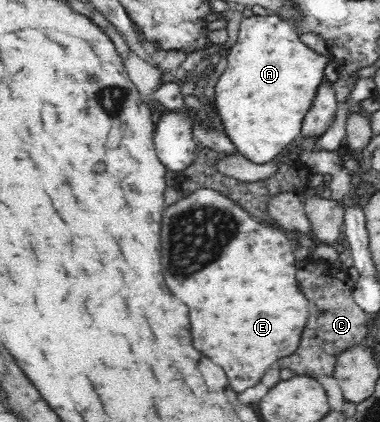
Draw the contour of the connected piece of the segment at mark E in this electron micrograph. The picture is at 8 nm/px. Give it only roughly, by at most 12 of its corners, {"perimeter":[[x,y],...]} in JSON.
{"perimeter":[[201,188],[165,209],[167,287],[235,391],[297,349],[281,229]]}

